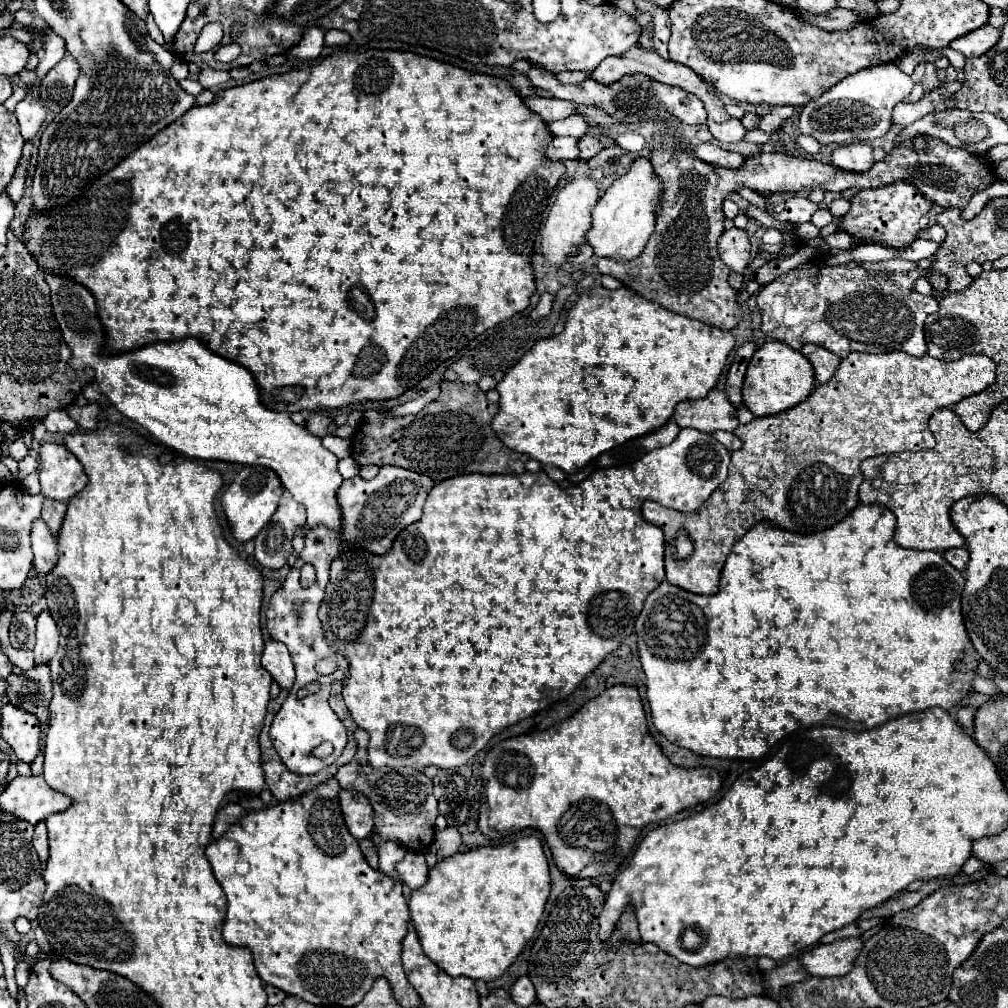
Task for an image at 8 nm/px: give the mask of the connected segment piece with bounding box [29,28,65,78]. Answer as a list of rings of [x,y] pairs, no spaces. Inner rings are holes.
[[[43,28],[41,32],[45,32],[47,38],[43,42],[29,44],[29,48],[33,48],[39,54],[39,66],[37,66],[39,78],[43,78],[45,72],[49,68],[53,68],[65,54],[65,44],[63,44],[63,40],[59,36],[55,36],[55,32],[51,32],[49,28]]]

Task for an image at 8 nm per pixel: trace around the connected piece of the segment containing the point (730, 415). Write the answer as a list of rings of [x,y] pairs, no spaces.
[[[709,390],[705,398],[699,400],[683,400],[675,406],[673,418],[681,428],[691,426],[701,432],[713,434],[717,430],[733,432],[739,426],[737,410],[727,400],[723,390]]]

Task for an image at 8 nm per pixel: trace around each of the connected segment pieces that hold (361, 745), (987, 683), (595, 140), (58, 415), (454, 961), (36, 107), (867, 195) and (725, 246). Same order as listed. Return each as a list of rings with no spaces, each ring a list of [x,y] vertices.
[[[363,728],[355,730],[357,754],[355,758],[341,766],[335,774],[343,790],[363,792],[375,810],[375,832],[383,840],[395,840],[407,846],[409,850],[427,850],[435,836],[435,818],[437,818],[437,800],[433,796],[433,782],[415,768],[371,768],[367,762],[367,742],[369,736]]]
[[[977,674],[975,676],[975,680],[973,680],[973,684],[971,684],[977,692],[983,692],[983,694],[989,694],[989,696],[997,696],[997,694],[1001,694],[999,690],[997,690],[997,686],[989,680],[989,678],[985,678],[985,676],[981,676],[981,674]]]
[[[583,136],[583,138],[579,138],[579,158],[581,160],[593,158],[601,150],[603,150],[603,144],[601,144],[599,136]]]
[[[65,410],[47,412],[47,416],[43,418],[43,424],[49,432],[63,432],[63,434],[69,434],[77,428],[77,424],[65,414]]]
[[[529,834],[513,844],[485,846],[439,860],[429,870],[427,884],[411,892],[409,910],[423,952],[439,968],[443,968],[451,976],[469,976],[471,980],[481,978],[485,982],[491,982],[499,978],[515,962],[519,952],[533,938],[549,892],[551,892],[549,864],[543,854],[541,840]]]
[[[27,94],[27,98],[17,104],[15,116],[19,120],[23,138],[31,140],[31,138],[35,138],[35,134],[41,128],[41,124],[45,122],[45,108],[31,94]]]
[[[903,180],[885,184],[871,190],[857,192],[855,198],[851,198],[851,210],[843,216],[843,228],[845,232],[867,238],[873,242],[879,242],[883,246],[891,248],[905,248],[909,246],[919,232],[919,218],[925,216],[931,210],[931,200],[925,198],[913,184],[907,184]]]
[[[741,228],[725,230],[719,238],[719,256],[733,272],[743,274],[751,258],[751,242],[747,232]]]

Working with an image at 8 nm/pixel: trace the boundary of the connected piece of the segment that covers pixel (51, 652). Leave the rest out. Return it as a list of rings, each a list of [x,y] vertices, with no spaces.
[[[49,612],[37,616],[37,642],[35,642],[35,664],[47,664],[55,656],[59,644],[59,628]]]

